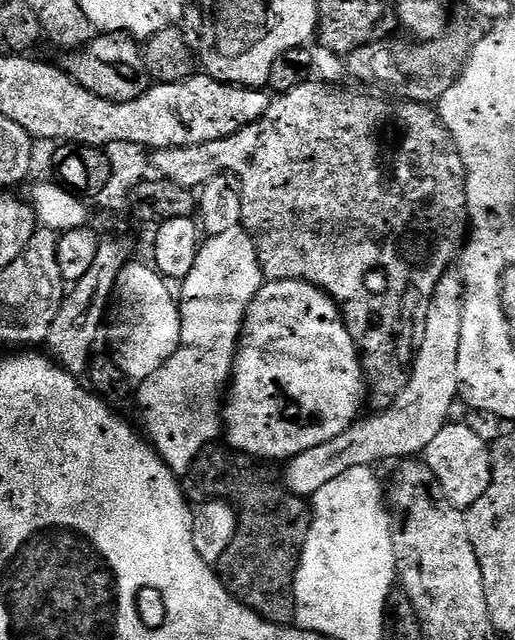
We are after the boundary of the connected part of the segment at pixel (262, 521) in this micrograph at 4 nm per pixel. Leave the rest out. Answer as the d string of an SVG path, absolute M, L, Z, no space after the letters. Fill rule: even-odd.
M279 483L272 488L255 488L239 497L236 533L218 563L220 581L231 596L244 604L251 612L257 612L272 624L293 623L296 615L296 567L300 565L300 549L304 546L304 536L308 533L310 508L301 497L295 496Z

